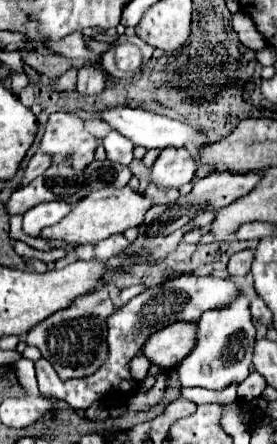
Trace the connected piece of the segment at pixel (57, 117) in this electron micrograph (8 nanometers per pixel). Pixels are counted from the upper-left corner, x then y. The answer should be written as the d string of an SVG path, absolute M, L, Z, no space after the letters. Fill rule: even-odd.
M56 112L46 124L40 150L52 154L52 162L62 162L72 152L74 170L84 170L94 160L98 140L84 130L84 122L76 114Z

